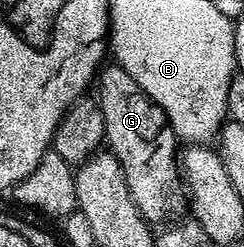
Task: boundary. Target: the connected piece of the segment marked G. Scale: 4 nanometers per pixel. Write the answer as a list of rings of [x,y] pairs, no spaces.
[[[117,64],[104,65],[97,75],[98,86],[97,101],[101,116],[105,116],[105,142],[125,172],[133,204],[137,204],[148,224],[178,223],[188,213],[189,195],[177,150],[175,154],[175,129],[168,122],[163,109],[139,87],[129,72],[125,72],[125,68]]]

